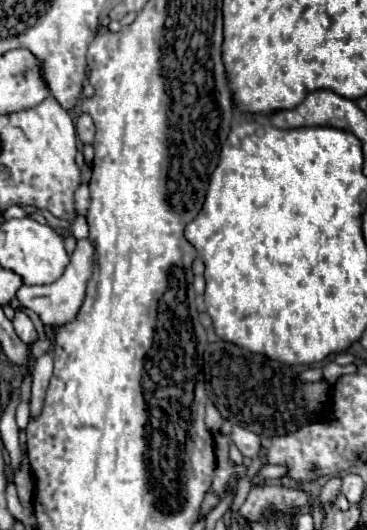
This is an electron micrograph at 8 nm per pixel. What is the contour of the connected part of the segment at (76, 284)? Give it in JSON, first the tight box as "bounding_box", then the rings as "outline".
{"bounding_box":[16,238,94,326],"outline":[[[84,238],[78,240],[76,250],[72,254],[72,264],[64,270],[64,274],[46,286],[20,286],[20,290],[16,292],[16,300],[20,302],[20,306],[26,306],[30,310],[34,310],[40,320],[44,322],[44,326],[64,326],[68,322],[72,322],[84,302],[86,296],[86,282],[92,276],[92,268],[94,268],[94,244]]]}

